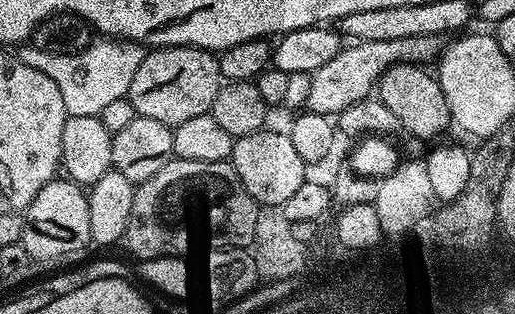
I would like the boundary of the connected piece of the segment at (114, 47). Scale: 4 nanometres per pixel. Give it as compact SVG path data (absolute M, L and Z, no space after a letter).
M106 36L96 37L87 43L84 50L74 52L55 52L32 49L25 61L29 68L45 72L45 76L55 74L53 84L61 91L61 100L71 98L71 112L77 116L97 116L113 100L127 97L129 84L133 84L133 75L141 68L144 47L137 42L116 40Z

